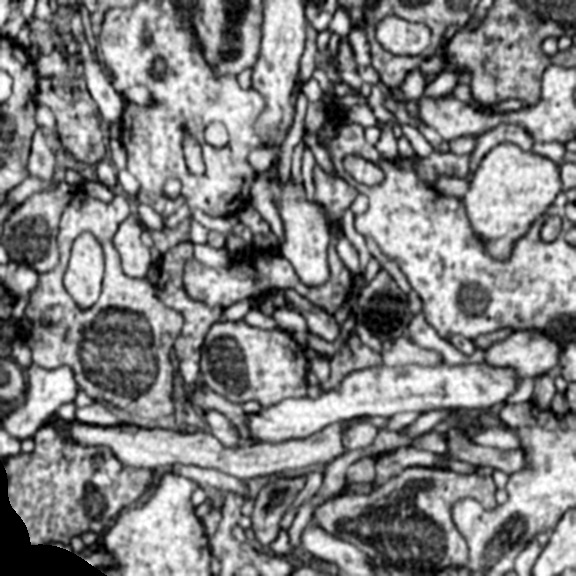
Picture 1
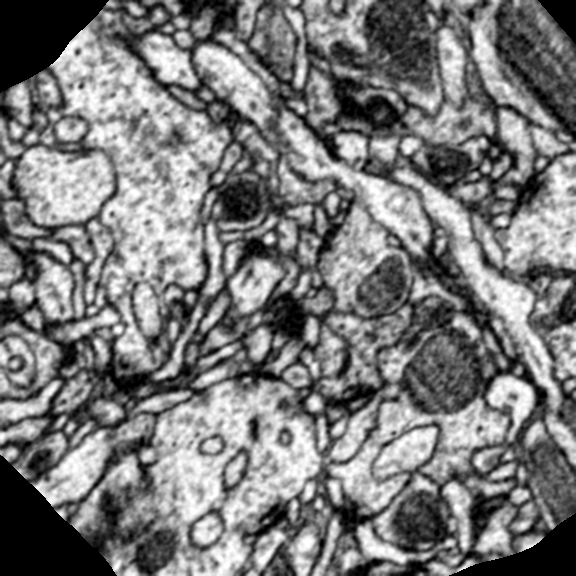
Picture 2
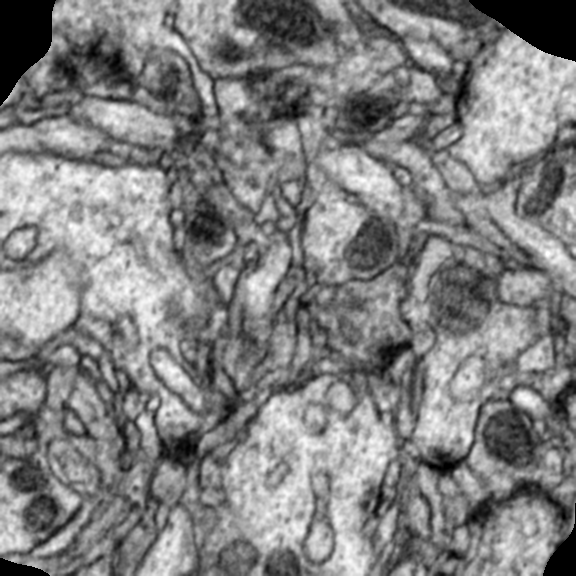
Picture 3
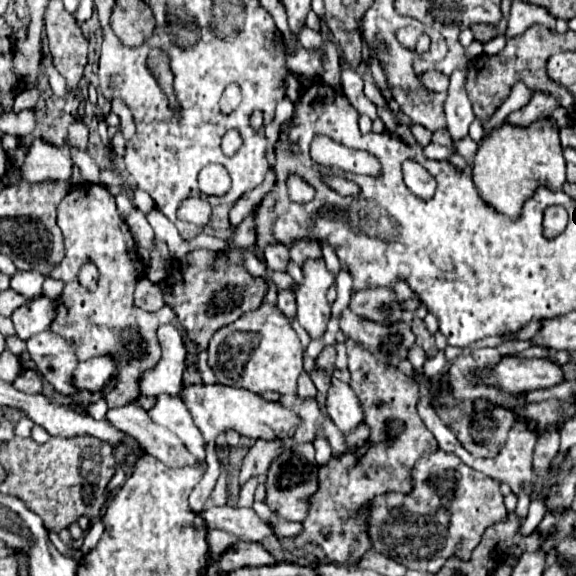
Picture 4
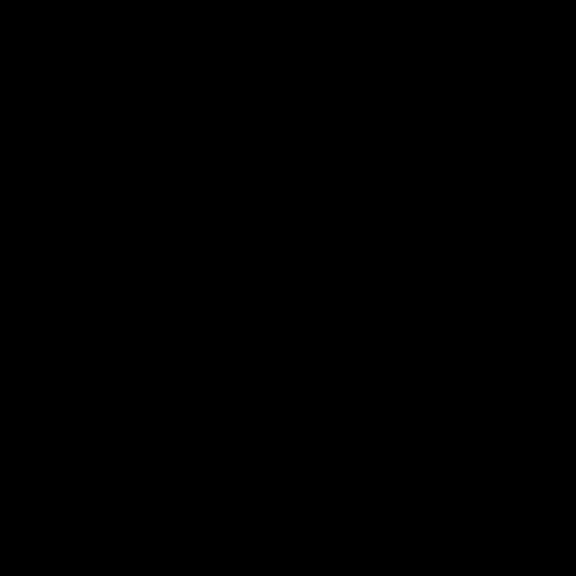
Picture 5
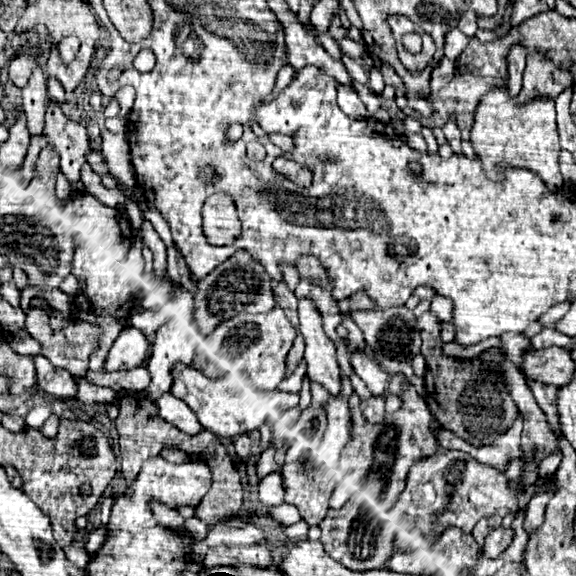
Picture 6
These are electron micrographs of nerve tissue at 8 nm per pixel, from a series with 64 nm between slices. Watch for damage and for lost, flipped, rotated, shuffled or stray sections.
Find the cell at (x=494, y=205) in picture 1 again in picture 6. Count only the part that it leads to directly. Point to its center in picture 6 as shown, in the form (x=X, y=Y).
(x=504, y=134)

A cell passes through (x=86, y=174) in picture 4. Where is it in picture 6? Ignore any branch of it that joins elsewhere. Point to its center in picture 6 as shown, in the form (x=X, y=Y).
(x=96, y=158)

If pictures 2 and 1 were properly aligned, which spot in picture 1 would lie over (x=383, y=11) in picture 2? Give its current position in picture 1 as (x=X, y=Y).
(x=436, y=541)

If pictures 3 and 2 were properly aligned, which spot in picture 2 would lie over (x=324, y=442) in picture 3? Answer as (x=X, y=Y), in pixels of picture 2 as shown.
(x=253, y=442)

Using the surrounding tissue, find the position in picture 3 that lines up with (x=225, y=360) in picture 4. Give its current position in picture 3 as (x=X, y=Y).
(x=374, y=247)

